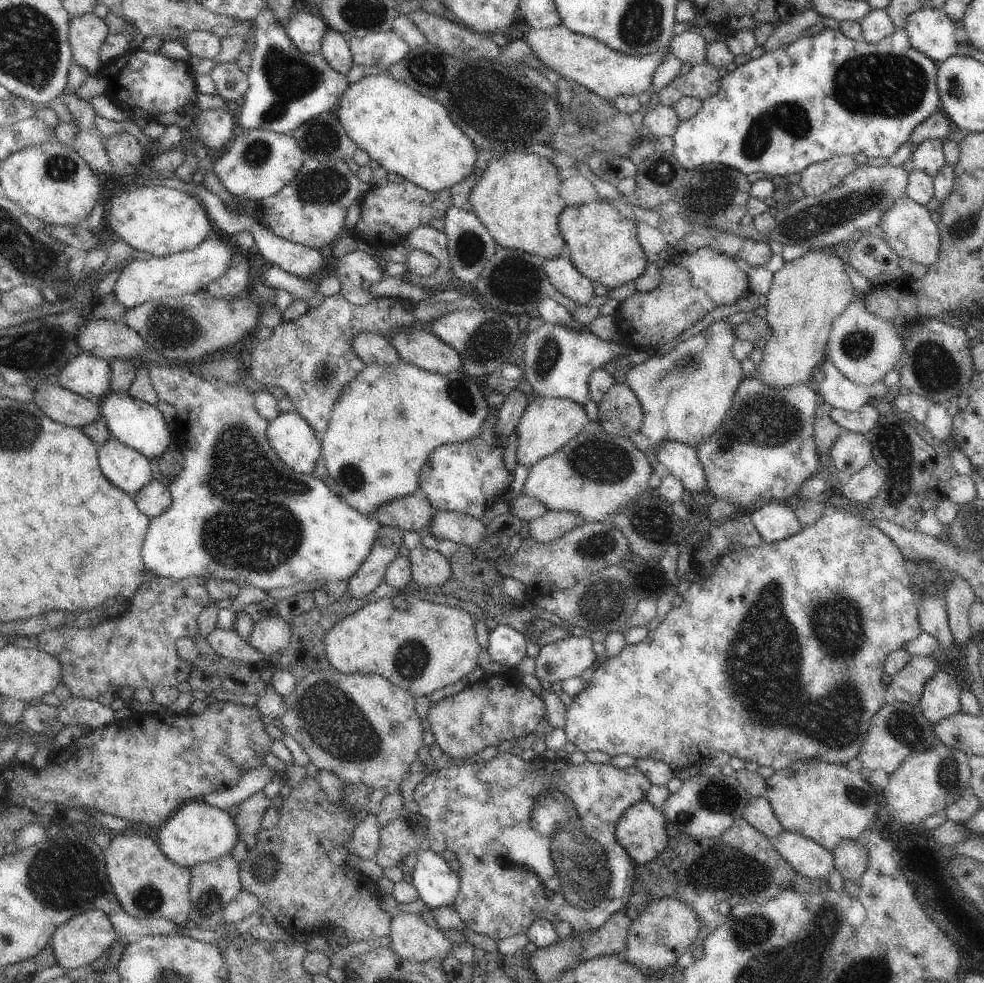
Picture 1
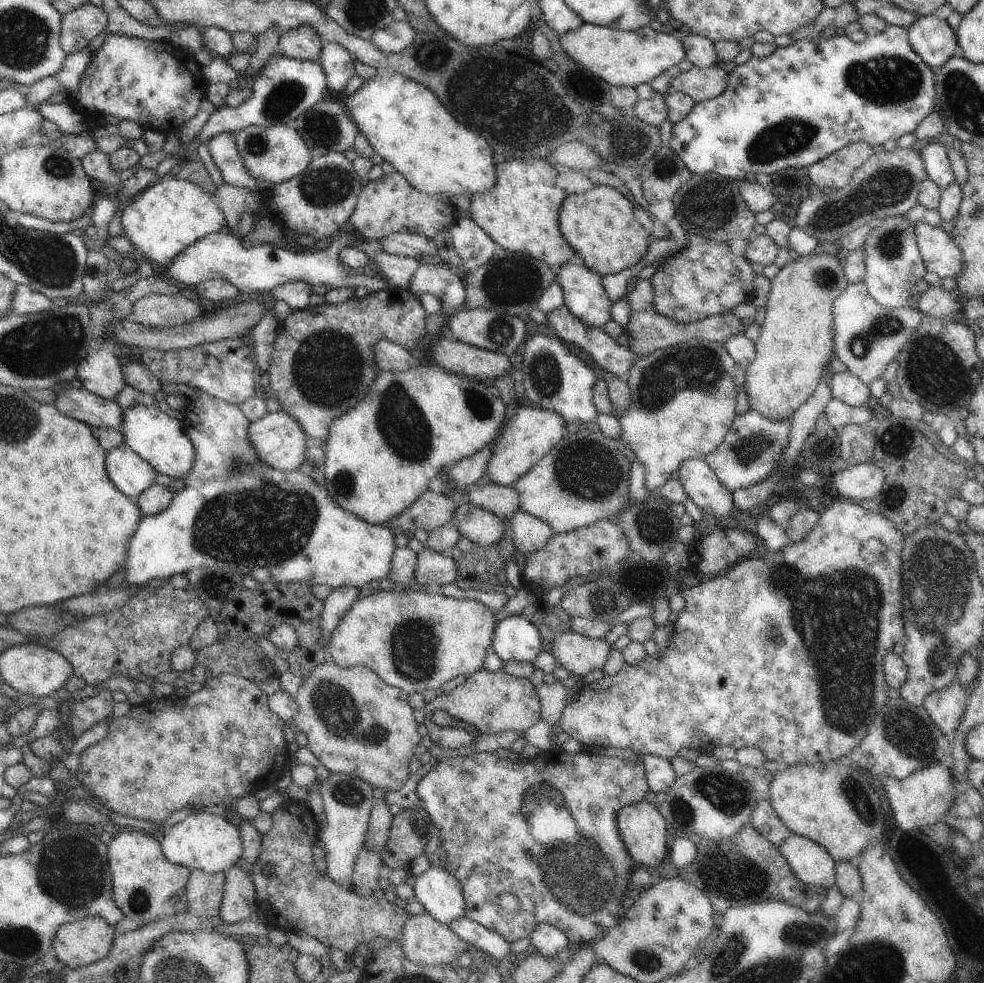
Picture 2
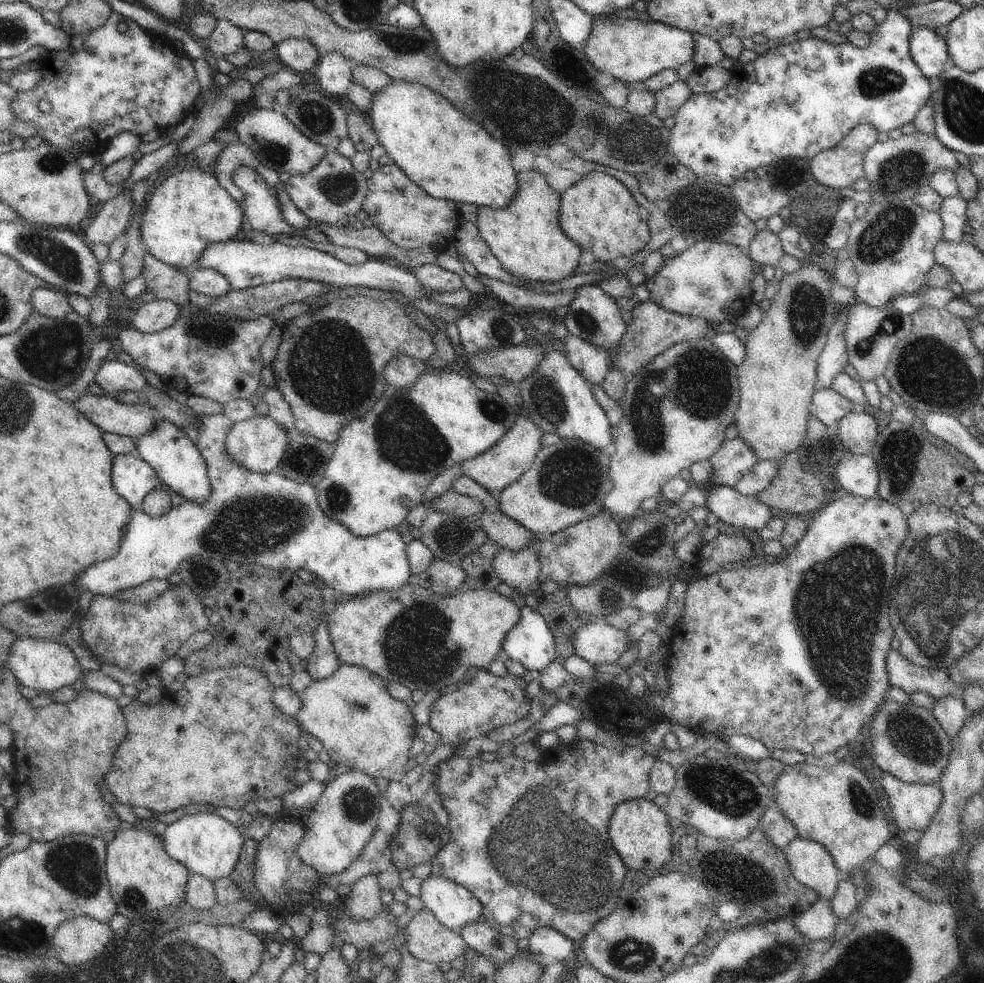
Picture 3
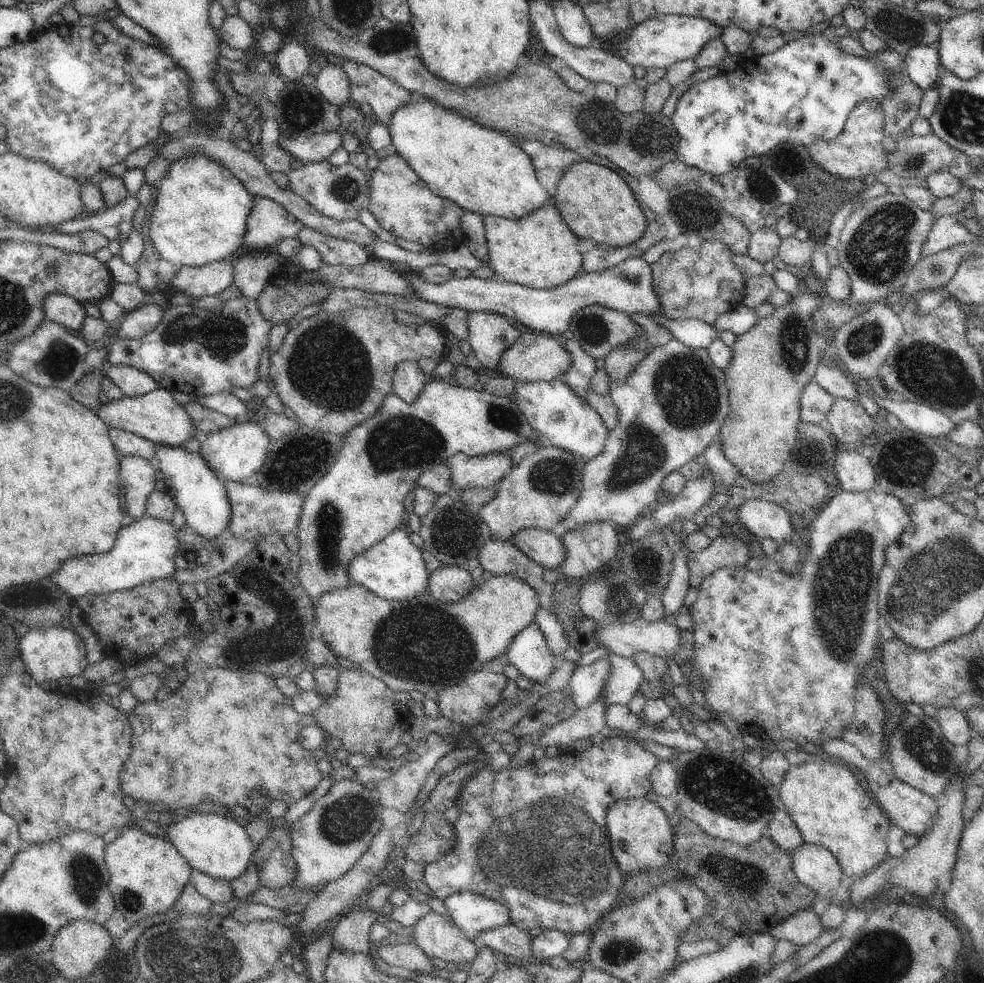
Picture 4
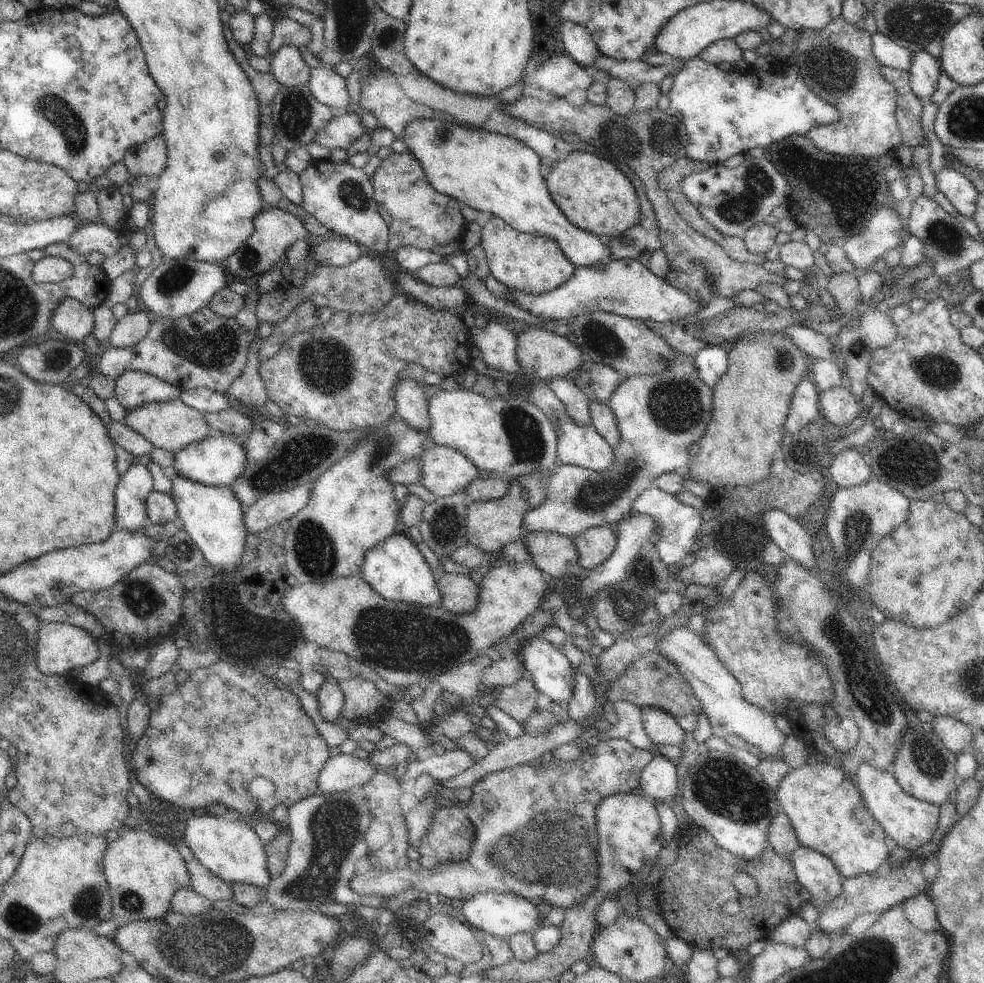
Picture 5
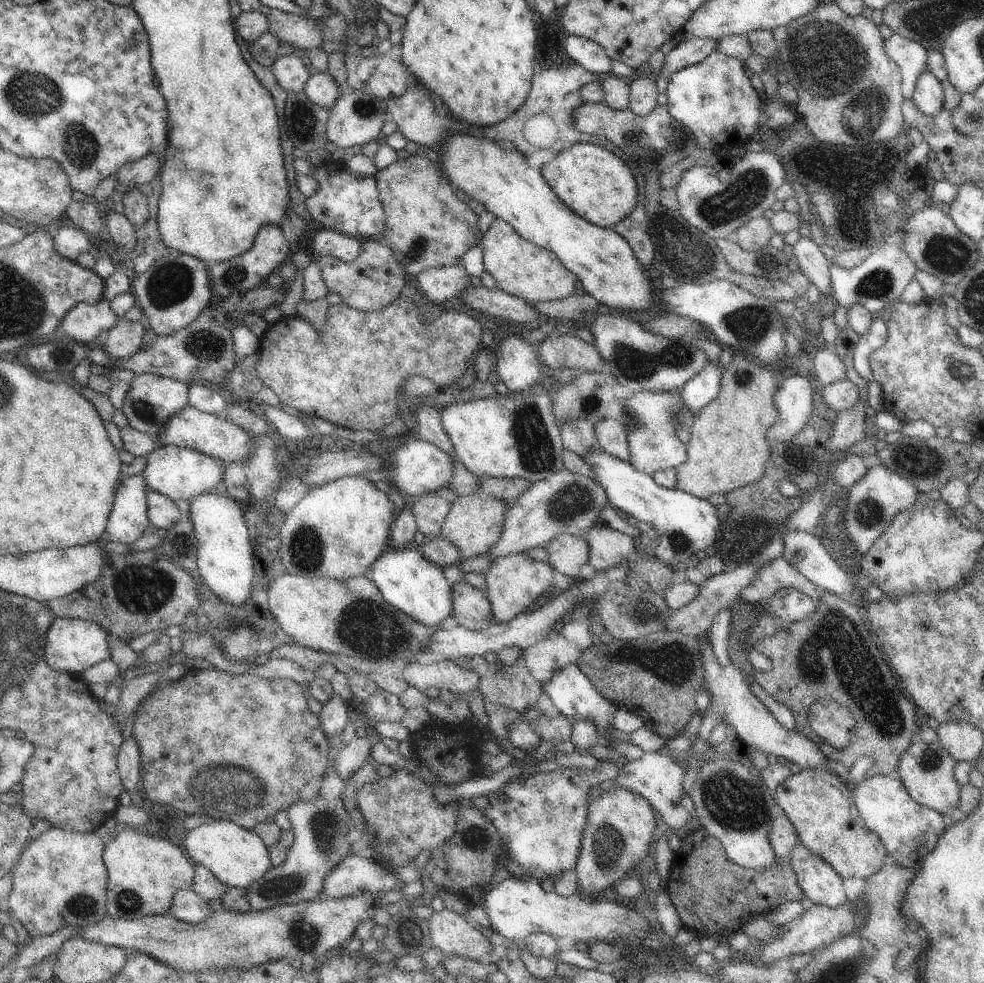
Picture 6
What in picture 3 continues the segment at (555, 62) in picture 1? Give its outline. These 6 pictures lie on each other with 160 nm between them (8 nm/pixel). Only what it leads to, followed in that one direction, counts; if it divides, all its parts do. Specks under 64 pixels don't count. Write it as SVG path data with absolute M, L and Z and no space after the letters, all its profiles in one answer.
M600 16L594 19L583 50L596 70L632 85L635 82L646 82L663 70L677 69L691 61L695 42L691 32L665 25L660 21L642 22L638 19Z

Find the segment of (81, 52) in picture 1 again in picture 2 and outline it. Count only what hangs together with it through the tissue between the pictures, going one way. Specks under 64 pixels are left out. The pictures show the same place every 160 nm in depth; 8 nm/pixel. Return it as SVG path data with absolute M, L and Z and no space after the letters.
M91 3L63 15L61 45L66 54L90 48L91 42L104 32L108 22L106 11Z

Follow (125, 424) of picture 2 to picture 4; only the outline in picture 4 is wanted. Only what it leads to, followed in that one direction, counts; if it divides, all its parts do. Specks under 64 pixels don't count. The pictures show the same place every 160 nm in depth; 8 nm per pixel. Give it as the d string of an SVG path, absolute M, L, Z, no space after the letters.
M156 445L155 466L164 476L165 492L183 510L186 522L192 530L206 539L219 538L231 517L230 501L224 484L209 467L199 452L188 452L185 445Z

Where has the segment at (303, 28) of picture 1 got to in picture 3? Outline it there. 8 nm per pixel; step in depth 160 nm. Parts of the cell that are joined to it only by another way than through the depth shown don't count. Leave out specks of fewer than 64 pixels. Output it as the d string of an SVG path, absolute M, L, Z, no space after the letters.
M307 38L286 39L277 44L276 50L282 63L294 72L313 70L321 56L316 45Z

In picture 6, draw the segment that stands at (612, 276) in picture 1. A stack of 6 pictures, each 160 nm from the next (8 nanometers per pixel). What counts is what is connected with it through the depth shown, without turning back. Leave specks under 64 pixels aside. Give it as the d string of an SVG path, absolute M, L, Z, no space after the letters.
M576 143L540 169L556 196L590 224L613 229L636 208L637 188L632 172L618 156L598 145Z

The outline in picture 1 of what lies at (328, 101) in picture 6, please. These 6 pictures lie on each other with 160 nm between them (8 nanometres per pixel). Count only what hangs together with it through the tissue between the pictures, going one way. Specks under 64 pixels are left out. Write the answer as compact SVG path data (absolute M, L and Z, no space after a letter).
M330 28L321 40L321 53L324 60L330 64L332 70L340 74L347 74L354 66L348 40L345 35Z

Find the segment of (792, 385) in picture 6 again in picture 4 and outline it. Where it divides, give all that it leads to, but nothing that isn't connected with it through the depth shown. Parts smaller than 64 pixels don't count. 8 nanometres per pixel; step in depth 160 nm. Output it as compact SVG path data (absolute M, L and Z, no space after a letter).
M815 380L807 384L801 396L801 421L820 425L827 420L834 399L824 387L821 387Z

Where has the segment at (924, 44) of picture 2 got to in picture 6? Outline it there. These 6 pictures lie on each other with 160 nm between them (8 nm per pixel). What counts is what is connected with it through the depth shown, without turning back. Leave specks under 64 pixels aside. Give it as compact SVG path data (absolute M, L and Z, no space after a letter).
M927 68L924 69L918 77L912 99L924 114L929 117L934 116L944 108L941 80L938 80Z

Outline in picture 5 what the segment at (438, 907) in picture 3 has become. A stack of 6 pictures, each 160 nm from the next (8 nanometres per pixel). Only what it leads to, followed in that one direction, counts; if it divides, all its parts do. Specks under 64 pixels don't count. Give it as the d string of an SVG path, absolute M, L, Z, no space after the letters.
M490 891L465 899L460 909L464 918L470 922L472 927L508 940L516 933L527 932L534 934L534 930L538 930L542 925L547 924L546 919L543 921L543 924L540 922L536 908L538 908L538 905L535 905L530 899L526 899L523 896Z

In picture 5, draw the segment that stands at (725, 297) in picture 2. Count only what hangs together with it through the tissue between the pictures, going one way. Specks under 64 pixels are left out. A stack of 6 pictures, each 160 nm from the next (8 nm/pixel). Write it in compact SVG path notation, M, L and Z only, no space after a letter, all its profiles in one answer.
M693 258L688 266L681 269L675 269L669 264L665 281L670 286L685 292L692 300L701 301L704 307L716 294L717 278L711 275L706 265L697 258Z

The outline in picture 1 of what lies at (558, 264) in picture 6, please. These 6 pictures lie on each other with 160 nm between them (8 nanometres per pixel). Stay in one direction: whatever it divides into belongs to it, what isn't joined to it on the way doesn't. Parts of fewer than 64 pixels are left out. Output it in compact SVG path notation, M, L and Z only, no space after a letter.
M524 152L508 153L488 164L480 181L470 192L469 204L497 244L504 248L523 250L529 254L552 260L560 256L565 246L564 238L558 228L560 214L566 207L566 202L559 194L561 185L562 178L558 168L549 157Z

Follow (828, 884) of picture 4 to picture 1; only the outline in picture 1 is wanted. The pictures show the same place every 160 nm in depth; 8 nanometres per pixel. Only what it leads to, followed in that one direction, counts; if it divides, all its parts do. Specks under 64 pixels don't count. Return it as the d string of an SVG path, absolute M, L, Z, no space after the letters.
M785 829L776 837L774 840L775 848L778 850L778 854L782 856L789 864L794 868L795 872L817 882L818 880L830 880L830 872L834 870L833 852L826 850L822 846L816 844L807 837L801 836L800 834L786 831Z

